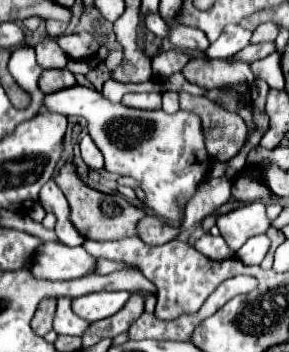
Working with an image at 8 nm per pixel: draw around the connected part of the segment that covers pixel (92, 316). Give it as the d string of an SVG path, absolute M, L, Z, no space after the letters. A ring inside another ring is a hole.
M93 292L73 300L73 310L87 322L97 322L117 314L125 302L129 300L131 292Z

